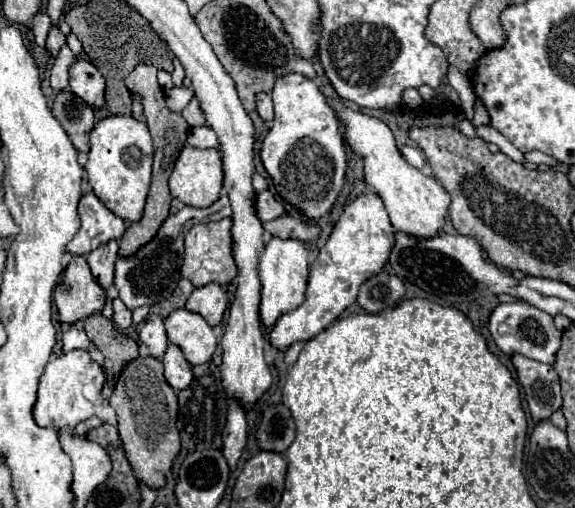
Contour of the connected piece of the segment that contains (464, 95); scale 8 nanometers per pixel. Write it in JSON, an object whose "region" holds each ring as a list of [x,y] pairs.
{"region":[[[449,66],[446,77],[448,84],[458,93],[459,99],[462,101],[461,106],[464,109],[464,112],[466,112],[466,118],[472,120],[472,116],[474,116],[473,107],[476,94],[471,79],[462,74],[454,66]]]}

